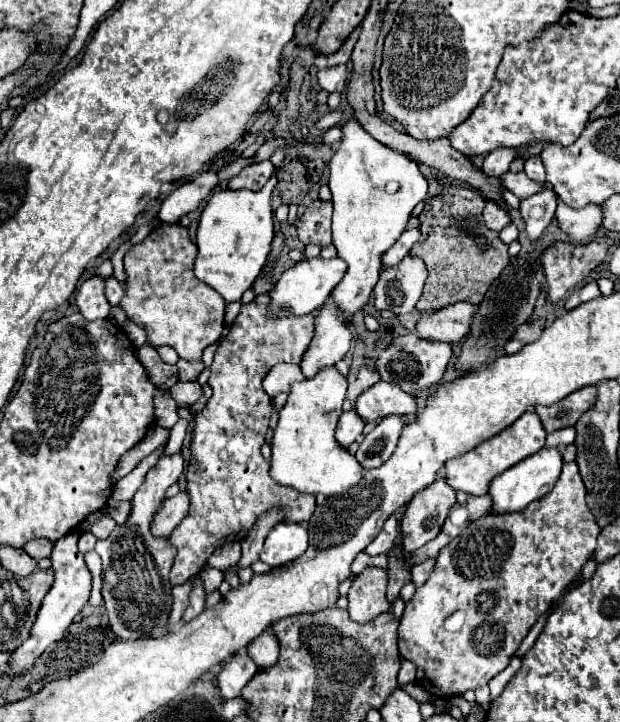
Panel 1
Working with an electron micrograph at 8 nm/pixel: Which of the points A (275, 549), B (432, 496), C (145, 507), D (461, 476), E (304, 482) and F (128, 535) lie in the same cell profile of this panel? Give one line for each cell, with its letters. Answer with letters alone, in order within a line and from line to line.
A
B
C F
D
E

